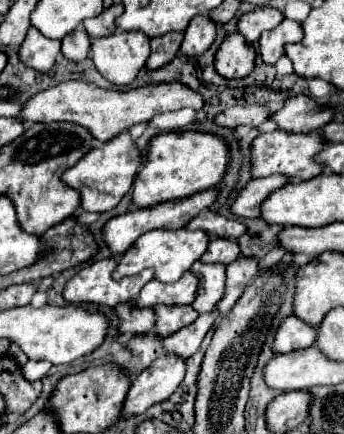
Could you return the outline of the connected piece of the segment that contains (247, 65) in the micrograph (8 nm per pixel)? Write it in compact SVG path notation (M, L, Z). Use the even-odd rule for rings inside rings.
M230 33L216 51L214 67L224 79L246 77L254 69L254 57L254 47L250 47L240 33Z

